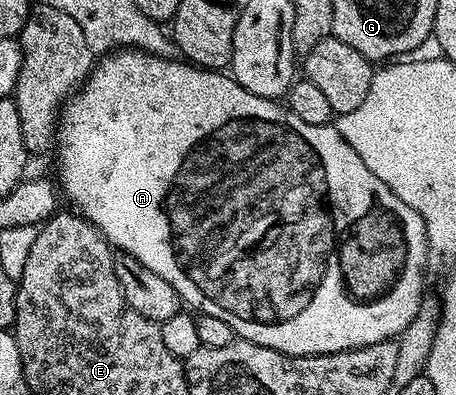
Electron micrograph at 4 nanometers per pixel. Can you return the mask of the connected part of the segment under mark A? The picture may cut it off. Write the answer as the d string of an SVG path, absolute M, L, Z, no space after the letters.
M134 48L101 55L75 95L63 105L54 144L57 149L60 147L58 184L63 199L65 196L73 204L69 205L89 220L113 249L138 258L146 270L154 270L158 278L166 278L189 309L222 318L241 340L273 348L288 356L317 356L399 337L406 326L414 322L414 314L418 314L418 306L426 295L424 263L430 257L426 226L418 210L410 210L382 178L368 169L335 126L310 126L310 122L302 122L302 118L283 103L250 94L250 90L223 71L197 68L180 58L151 56Z

